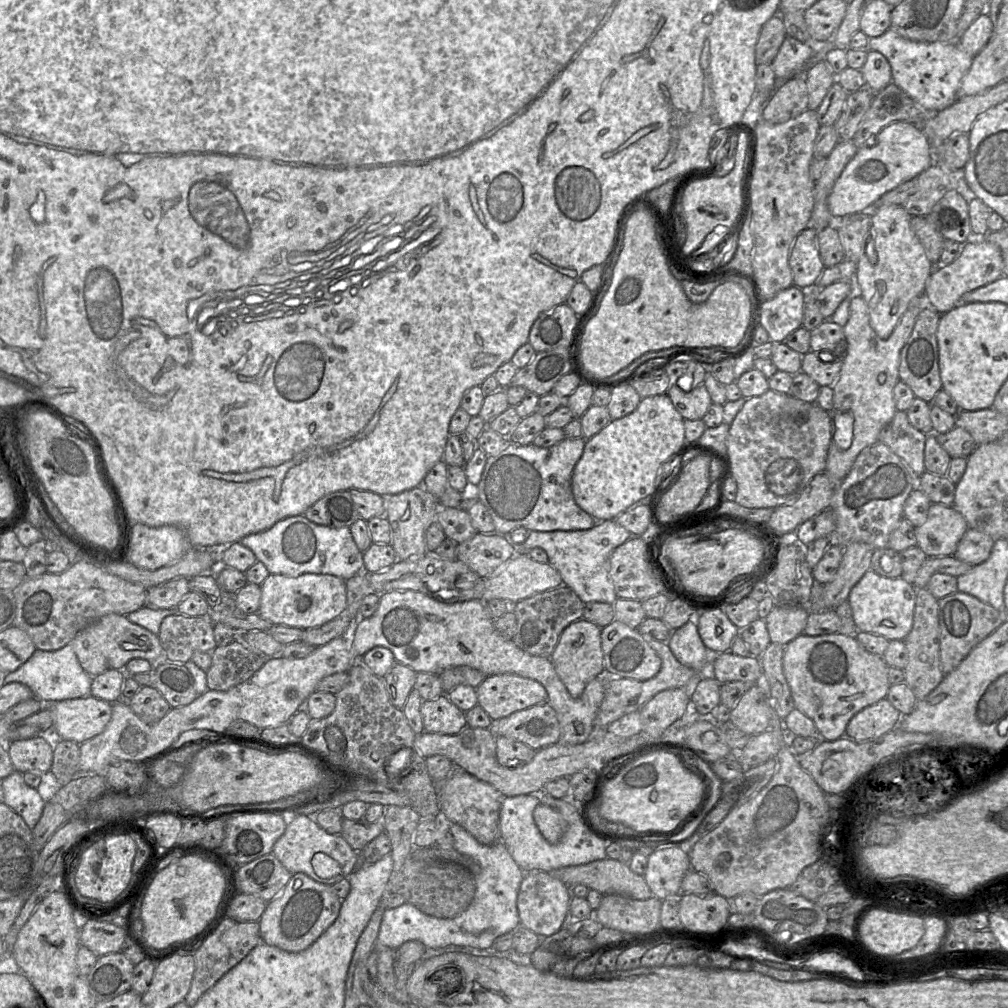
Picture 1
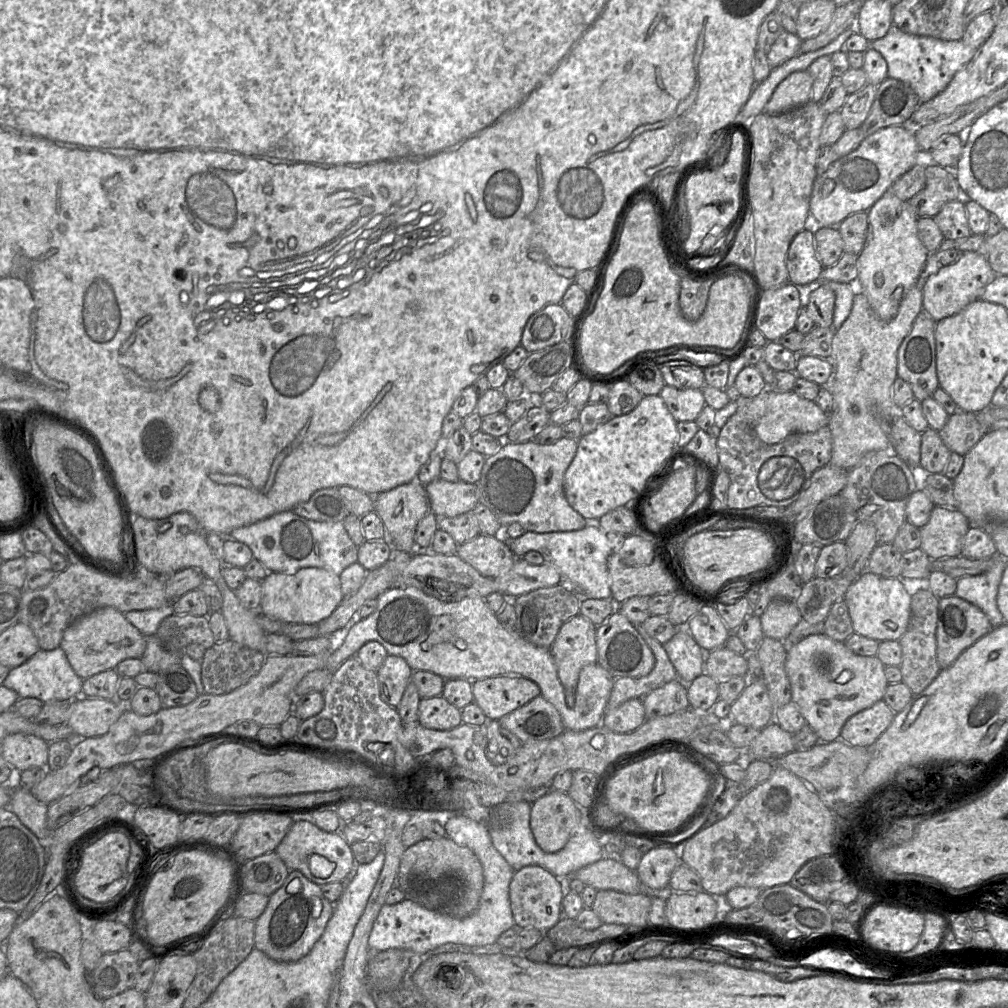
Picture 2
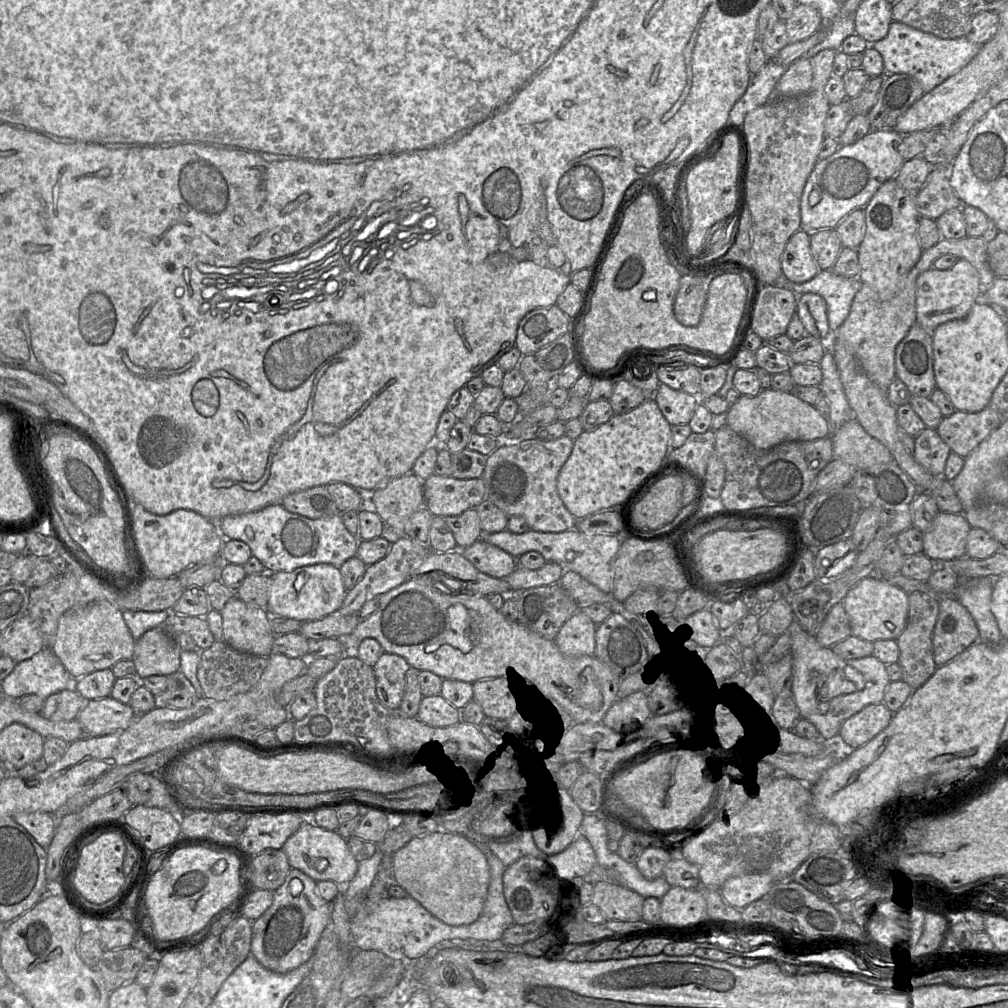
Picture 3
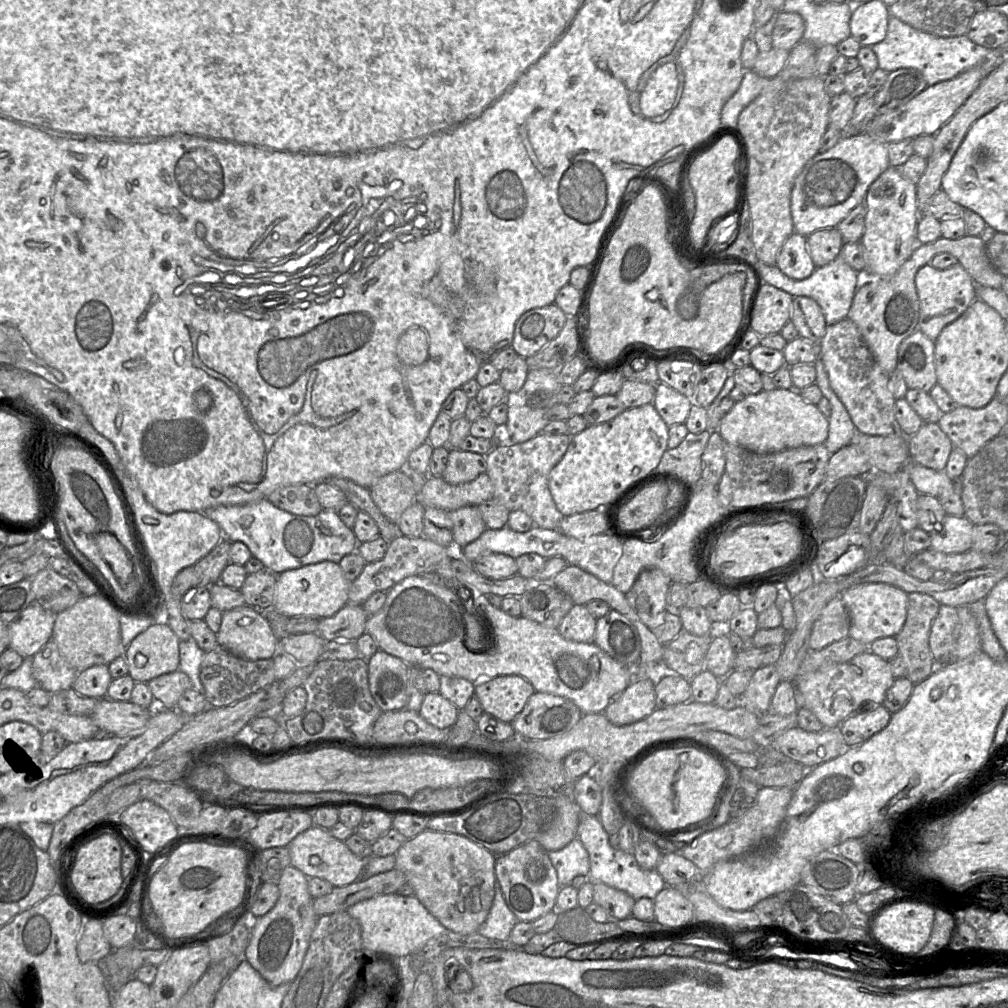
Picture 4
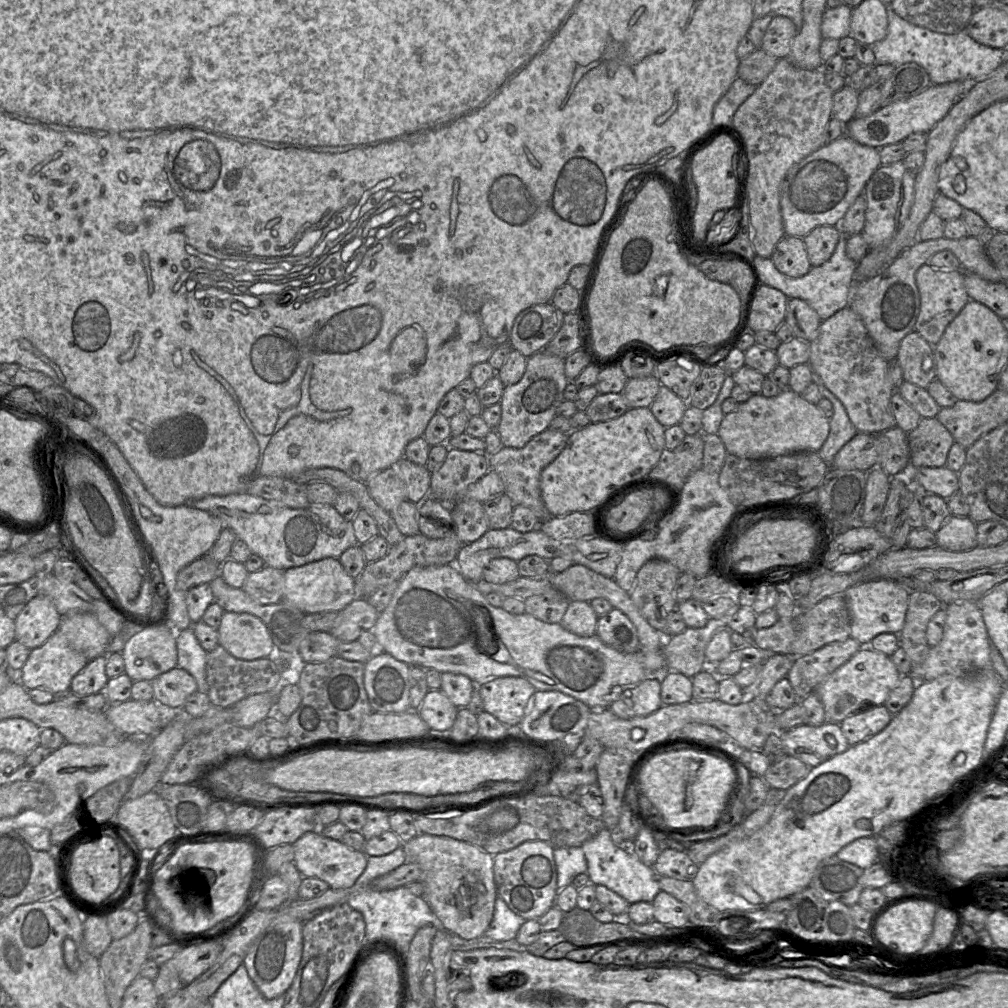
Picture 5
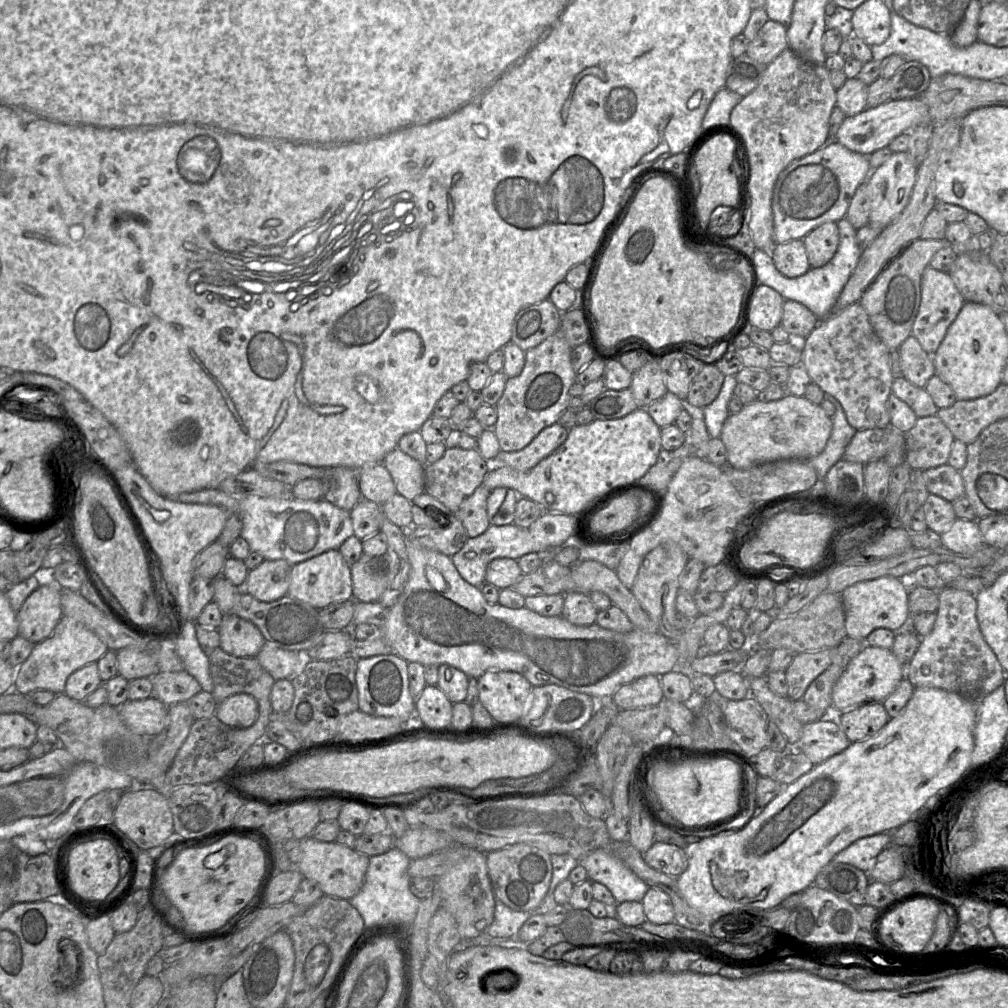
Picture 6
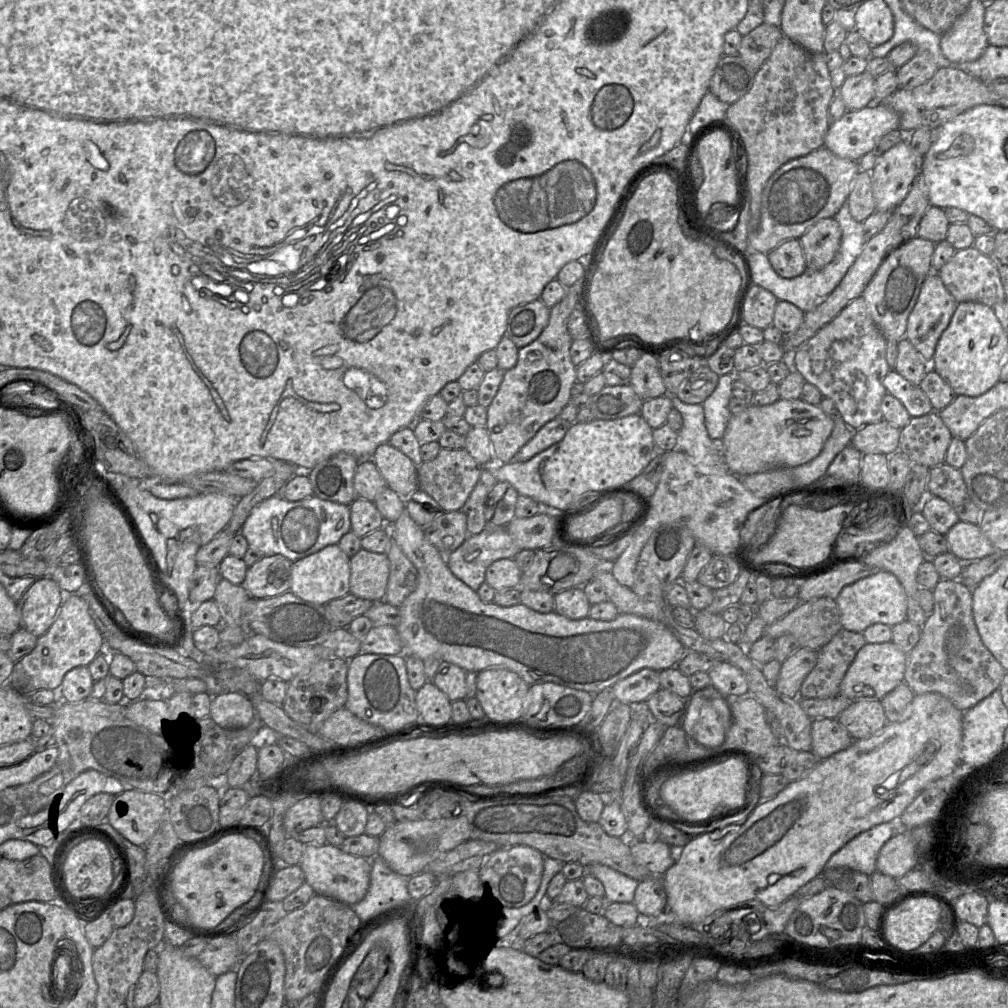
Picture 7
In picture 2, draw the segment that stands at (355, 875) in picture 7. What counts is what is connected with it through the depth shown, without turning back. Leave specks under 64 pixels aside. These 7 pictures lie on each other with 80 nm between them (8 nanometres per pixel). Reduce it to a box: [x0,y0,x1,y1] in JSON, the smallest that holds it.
[275,820,360,885]

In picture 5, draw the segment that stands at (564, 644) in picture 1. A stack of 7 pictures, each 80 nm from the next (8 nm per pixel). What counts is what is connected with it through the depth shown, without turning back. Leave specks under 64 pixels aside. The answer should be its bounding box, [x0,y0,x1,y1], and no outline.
[561,601,598,637]

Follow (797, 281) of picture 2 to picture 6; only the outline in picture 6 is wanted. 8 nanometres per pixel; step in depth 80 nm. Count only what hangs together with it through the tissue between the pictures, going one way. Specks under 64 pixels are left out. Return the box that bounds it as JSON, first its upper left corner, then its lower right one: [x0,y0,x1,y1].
[771,239,811,278]

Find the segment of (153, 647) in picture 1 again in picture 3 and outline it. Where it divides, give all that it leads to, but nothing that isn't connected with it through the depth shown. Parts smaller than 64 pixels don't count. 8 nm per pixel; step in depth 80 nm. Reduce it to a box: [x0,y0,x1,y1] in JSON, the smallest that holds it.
[51,600,136,679]

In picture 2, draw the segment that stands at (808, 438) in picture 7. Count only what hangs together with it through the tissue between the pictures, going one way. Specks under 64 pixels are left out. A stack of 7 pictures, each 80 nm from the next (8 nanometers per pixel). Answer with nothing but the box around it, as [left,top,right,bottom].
[743,387,829,444]

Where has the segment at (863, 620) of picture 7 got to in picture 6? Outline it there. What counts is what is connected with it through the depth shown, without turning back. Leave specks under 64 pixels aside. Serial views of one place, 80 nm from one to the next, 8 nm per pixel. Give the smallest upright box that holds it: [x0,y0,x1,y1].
[840,576,909,640]

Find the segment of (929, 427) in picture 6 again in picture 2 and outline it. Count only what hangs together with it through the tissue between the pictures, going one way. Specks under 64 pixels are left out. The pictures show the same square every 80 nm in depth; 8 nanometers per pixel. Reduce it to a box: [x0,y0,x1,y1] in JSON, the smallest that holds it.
[920,427,950,475]

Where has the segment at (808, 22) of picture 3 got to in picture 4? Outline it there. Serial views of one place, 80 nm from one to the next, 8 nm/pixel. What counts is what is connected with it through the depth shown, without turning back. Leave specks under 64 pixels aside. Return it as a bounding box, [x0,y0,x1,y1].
[772,12,805,51]

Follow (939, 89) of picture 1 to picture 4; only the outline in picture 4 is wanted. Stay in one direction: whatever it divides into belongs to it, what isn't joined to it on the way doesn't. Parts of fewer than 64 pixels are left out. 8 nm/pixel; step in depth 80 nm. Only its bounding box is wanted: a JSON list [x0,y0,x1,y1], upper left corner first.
[872,15,1001,86]

